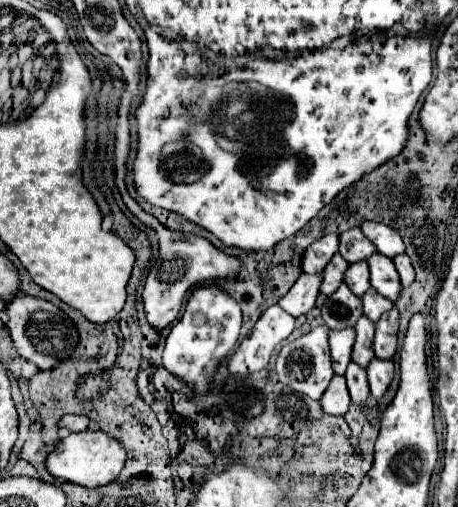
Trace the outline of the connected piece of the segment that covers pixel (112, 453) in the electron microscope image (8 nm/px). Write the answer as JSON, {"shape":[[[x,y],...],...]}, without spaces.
{"shape":[[[104,431],[70,433],[66,439],[62,439],[56,445],[56,449],[46,459],[46,467],[50,475],[84,487],[100,487],[114,481],[124,469],[124,463],[126,463],[126,451],[116,439],[108,437]]]}

